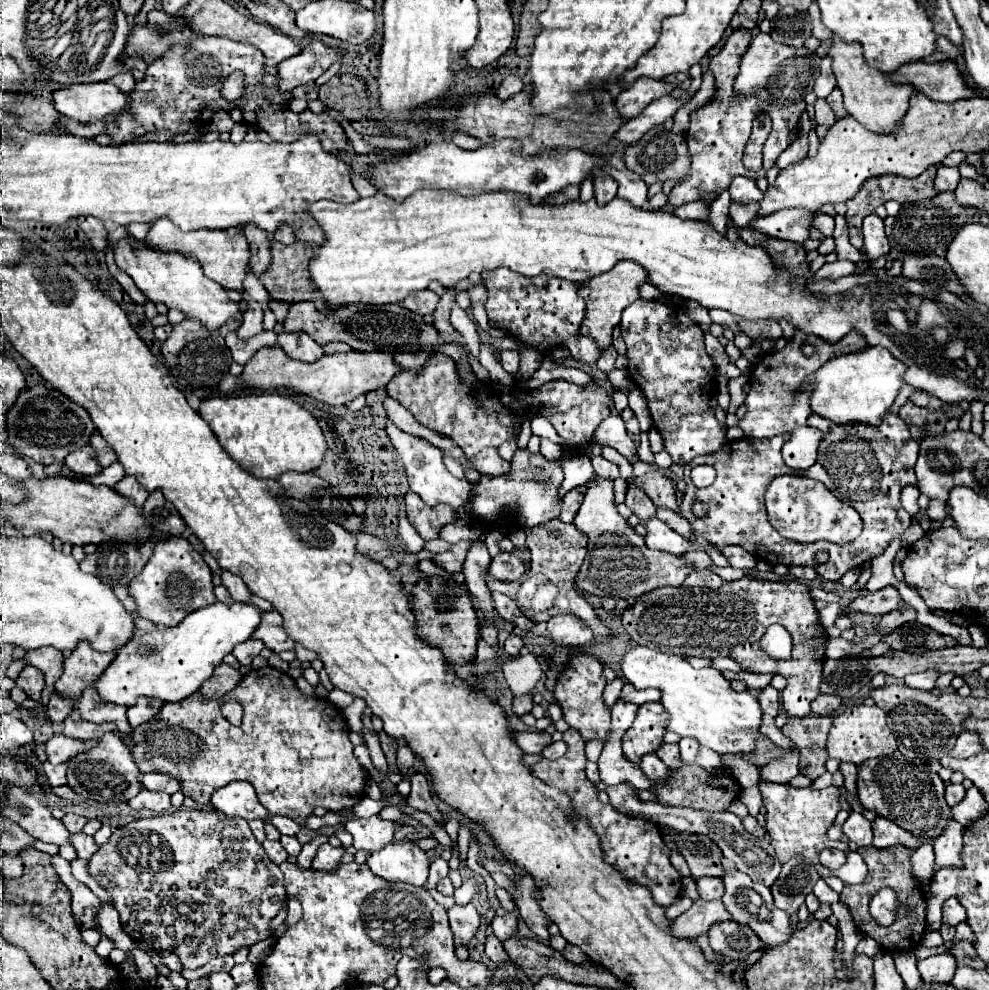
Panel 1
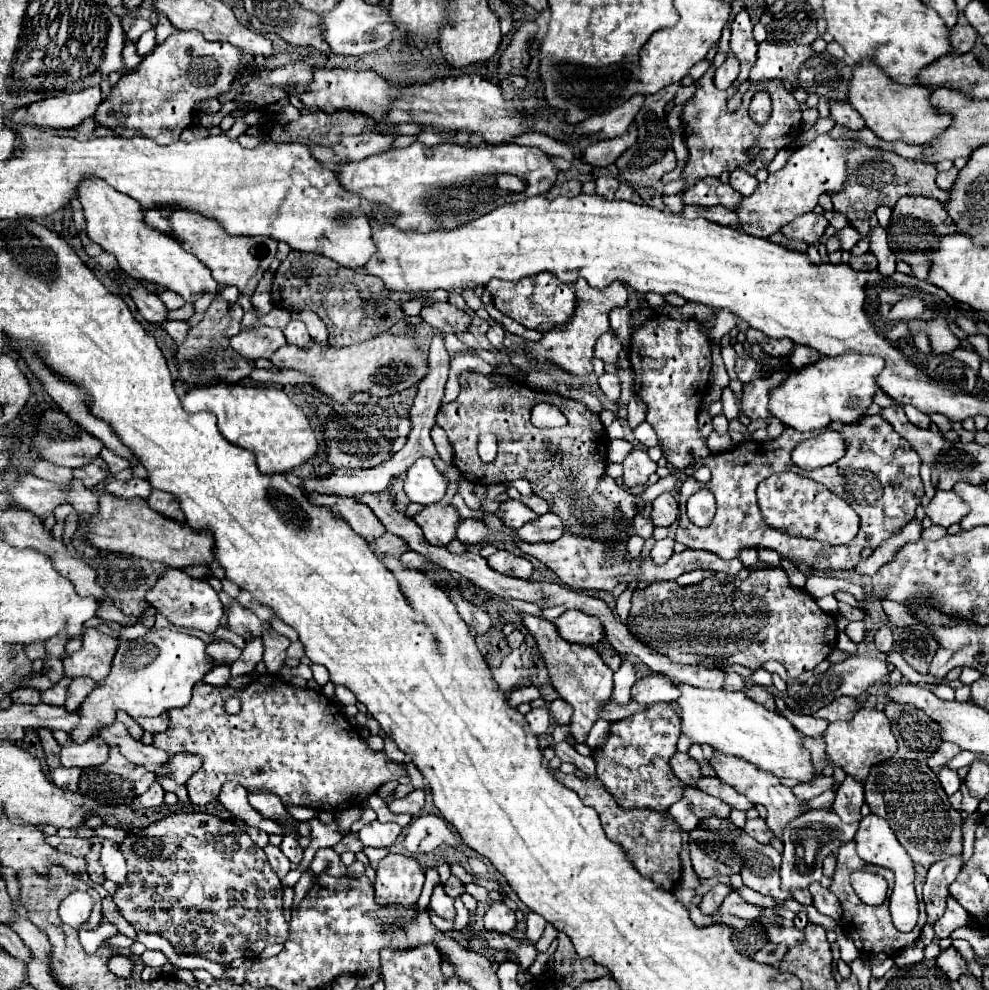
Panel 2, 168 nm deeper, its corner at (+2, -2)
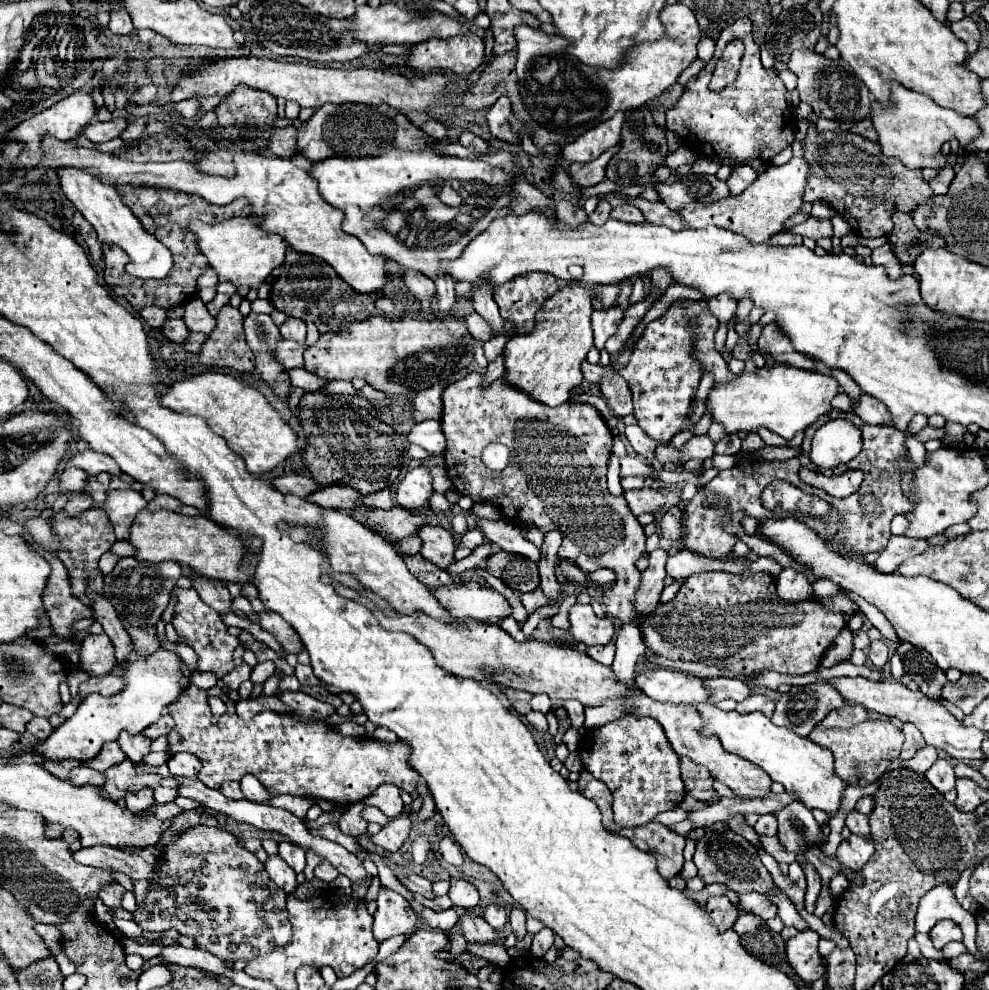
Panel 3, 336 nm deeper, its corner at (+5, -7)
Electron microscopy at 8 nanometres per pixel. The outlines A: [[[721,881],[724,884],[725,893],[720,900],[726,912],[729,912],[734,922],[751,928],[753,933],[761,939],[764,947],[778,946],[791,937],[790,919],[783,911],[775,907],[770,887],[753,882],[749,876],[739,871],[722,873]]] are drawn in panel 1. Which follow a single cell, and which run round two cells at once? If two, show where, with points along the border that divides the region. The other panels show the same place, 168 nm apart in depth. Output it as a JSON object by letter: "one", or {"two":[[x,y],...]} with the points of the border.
{"A":"one"}

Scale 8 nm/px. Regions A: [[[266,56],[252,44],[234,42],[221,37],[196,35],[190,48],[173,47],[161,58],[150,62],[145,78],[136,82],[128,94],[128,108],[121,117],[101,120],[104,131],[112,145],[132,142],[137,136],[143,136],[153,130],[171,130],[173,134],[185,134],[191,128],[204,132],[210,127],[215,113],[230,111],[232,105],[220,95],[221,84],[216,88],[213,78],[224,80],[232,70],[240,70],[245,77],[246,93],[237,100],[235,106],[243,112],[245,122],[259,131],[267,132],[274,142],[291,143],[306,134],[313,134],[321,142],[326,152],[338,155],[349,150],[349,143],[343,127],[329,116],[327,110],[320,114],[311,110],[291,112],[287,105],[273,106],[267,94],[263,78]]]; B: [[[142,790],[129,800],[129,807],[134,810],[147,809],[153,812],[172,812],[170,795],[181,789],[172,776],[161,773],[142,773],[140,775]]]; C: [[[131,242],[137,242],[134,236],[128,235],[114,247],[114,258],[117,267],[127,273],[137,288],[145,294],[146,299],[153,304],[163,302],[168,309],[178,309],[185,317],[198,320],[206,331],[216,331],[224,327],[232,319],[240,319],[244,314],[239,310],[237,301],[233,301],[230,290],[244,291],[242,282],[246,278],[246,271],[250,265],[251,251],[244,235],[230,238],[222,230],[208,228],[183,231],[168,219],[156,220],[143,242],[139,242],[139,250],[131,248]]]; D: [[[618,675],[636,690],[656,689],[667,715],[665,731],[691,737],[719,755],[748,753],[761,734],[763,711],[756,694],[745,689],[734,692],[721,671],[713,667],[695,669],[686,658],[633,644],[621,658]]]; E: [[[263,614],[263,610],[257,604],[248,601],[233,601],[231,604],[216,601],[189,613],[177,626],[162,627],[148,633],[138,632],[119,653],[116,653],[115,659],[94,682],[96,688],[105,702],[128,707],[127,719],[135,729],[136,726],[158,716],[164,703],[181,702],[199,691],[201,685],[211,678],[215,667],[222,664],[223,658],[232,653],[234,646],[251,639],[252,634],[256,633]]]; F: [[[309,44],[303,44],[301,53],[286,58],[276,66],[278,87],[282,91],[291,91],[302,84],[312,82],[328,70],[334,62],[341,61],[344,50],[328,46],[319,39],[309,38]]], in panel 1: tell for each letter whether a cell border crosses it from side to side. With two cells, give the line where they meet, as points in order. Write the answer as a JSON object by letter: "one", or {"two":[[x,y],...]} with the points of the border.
{"A":"one","B":{"two":[[142,789],[164,791],[169,795]]},"C":{"two":[[142,242],[155,250],[178,252],[193,257],[208,277],[229,291]]},"D":"one","E":{"two":[[164,702],[155,697],[140,695],[128,707]]},"F":"one"}

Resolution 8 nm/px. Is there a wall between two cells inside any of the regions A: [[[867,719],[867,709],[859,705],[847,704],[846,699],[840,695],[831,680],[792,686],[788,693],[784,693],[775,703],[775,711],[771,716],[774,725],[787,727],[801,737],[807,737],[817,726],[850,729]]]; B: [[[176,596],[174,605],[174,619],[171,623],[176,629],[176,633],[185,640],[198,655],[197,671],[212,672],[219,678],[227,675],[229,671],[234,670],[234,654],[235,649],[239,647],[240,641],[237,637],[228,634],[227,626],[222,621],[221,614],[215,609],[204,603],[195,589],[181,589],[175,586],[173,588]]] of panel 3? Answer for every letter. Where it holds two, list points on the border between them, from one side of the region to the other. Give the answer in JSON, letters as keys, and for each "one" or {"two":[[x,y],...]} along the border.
{"A":{"two":[[846,704],[832,710],[819,725]]},"B":"one"}

